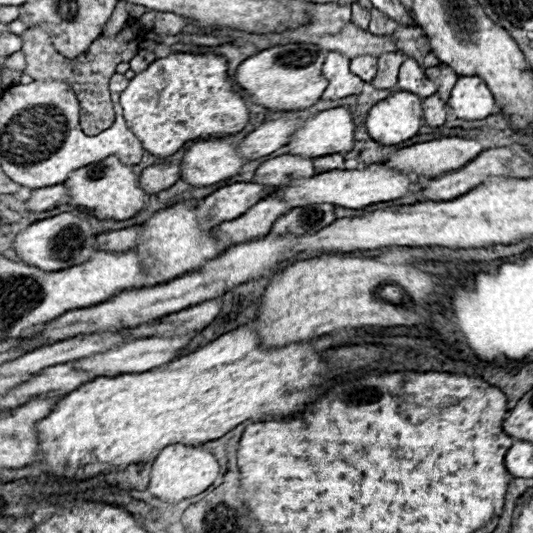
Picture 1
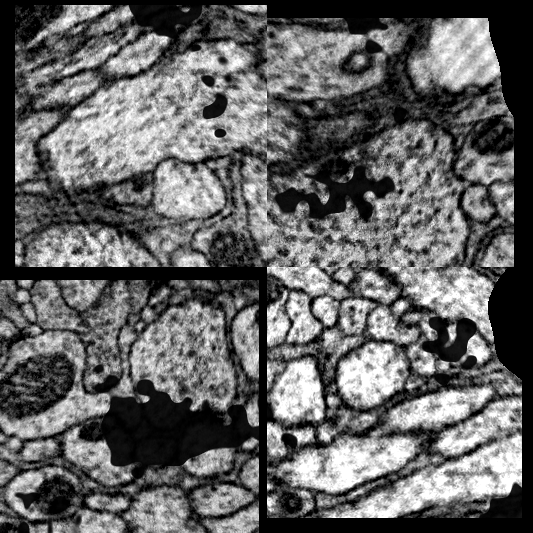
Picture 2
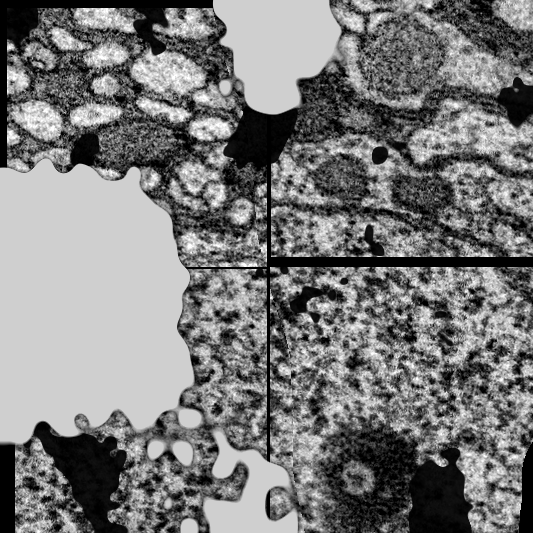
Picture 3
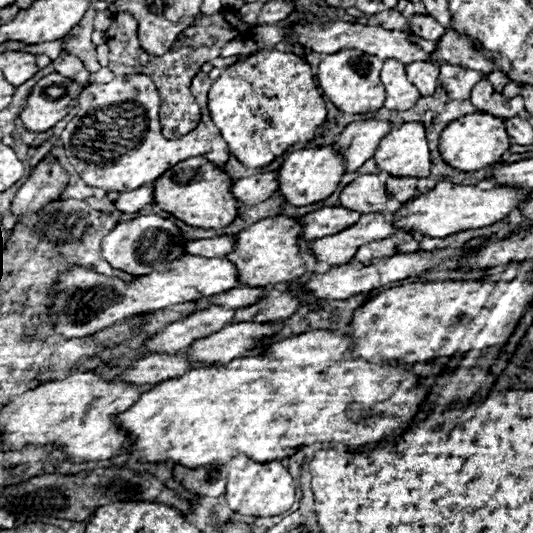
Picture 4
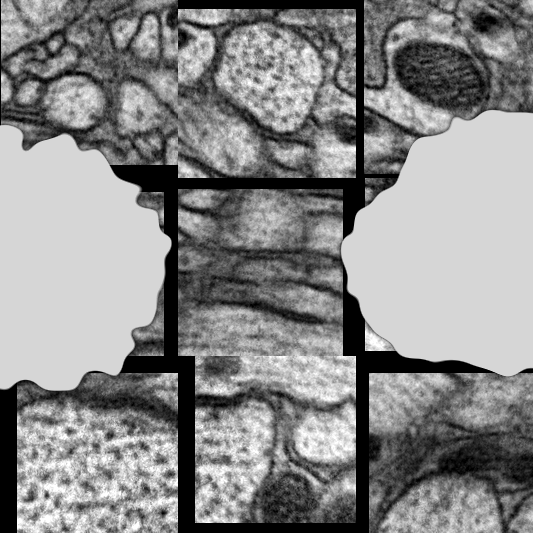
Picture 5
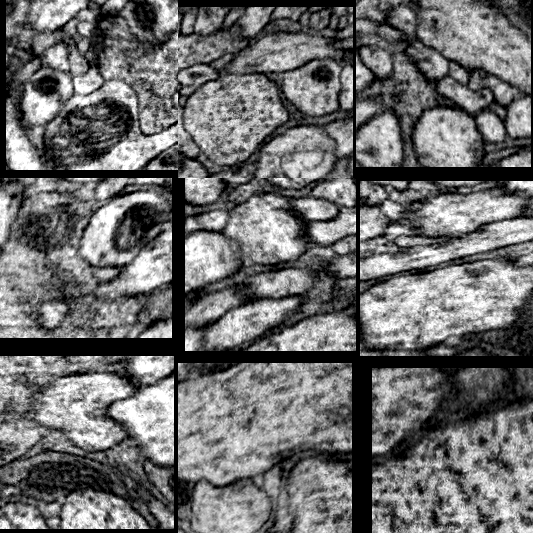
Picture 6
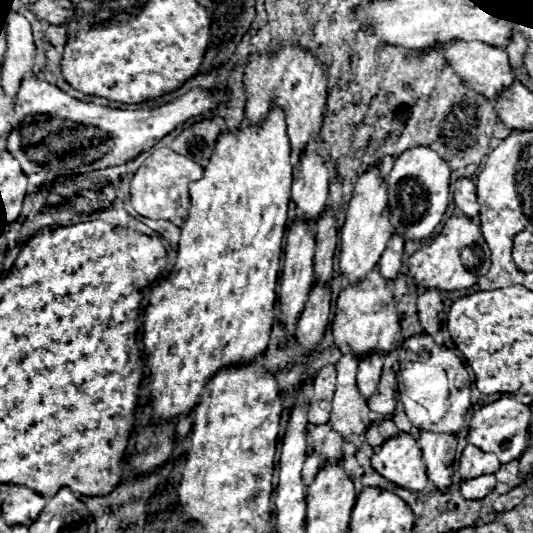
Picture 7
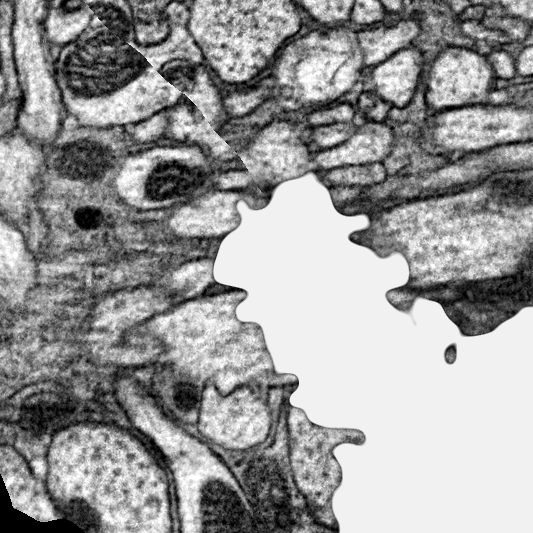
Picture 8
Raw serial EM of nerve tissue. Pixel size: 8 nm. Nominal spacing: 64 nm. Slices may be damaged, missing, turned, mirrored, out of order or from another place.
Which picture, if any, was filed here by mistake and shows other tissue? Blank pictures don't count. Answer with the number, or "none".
3

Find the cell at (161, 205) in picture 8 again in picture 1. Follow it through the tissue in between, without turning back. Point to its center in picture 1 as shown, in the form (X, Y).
(59, 242)

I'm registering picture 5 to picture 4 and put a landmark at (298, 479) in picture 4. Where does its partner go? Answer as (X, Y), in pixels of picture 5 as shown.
(289, 430)

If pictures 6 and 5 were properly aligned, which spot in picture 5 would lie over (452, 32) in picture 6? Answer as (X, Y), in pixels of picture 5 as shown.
(57, 3)

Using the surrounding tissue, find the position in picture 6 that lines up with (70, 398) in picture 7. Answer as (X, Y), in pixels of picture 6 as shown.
(486, 496)

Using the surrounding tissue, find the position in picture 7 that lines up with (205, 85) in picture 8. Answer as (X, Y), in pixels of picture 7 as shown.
(457, 283)

